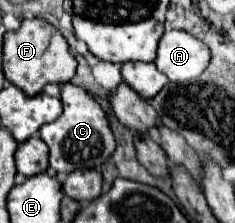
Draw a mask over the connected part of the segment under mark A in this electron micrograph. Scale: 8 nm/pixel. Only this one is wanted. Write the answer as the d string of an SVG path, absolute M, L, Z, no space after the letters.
M168 30L158 42L154 64L168 76L170 82L196 80L210 62L210 50L184 30Z

